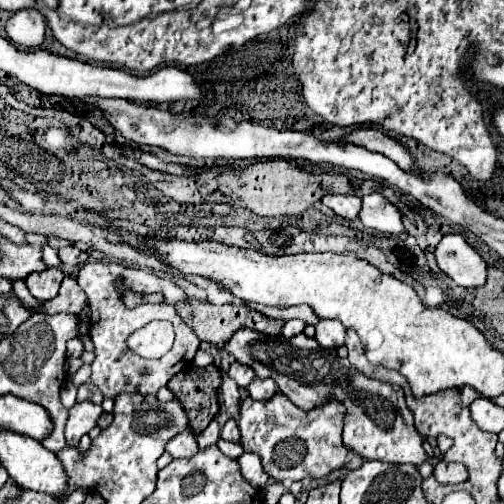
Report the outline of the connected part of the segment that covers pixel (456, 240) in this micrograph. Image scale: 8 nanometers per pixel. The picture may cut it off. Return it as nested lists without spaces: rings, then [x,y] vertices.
[[[444,235],[434,255],[438,267],[460,287],[482,287],[486,283],[486,263],[462,235]]]

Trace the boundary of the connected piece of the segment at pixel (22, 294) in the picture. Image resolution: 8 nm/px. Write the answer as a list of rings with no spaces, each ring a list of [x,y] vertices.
[[[18,279],[18,281],[14,281],[14,293],[22,299],[22,303],[26,303],[28,307],[40,307],[42,303],[40,301],[36,301],[32,295],[30,295],[30,291],[28,291],[28,287],[26,287],[26,283],[22,281],[22,279]]]

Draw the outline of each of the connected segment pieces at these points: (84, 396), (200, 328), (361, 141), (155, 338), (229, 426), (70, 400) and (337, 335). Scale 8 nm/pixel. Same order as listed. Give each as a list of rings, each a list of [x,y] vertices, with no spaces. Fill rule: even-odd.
[[[90,381],[78,387],[78,403],[82,403],[82,401],[92,401],[92,403],[100,405],[100,403],[102,403],[102,399],[104,399],[104,397],[102,397],[100,389],[98,389],[98,387],[94,387]]]
[[[188,299],[188,301],[178,303],[176,311],[182,317],[182,321],[192,327],[192,331],[198,335],[200,341],[206,341],[206,343],[212,343],[212,345],[216,343],[218,347],[222,347],[230,339],[230,333],[234,333],[242,327],[258,329],[260,333],[266,333],[266,335],[280,335],[280,329],[284,325],[284,321],[270,319],[270,317],[266,317],[266,315],[254,311],[254,309],[246,309],[244,303],[240,303],[240,305],[236,305],[236,303],[210,305],[210,303],[202,303],[200,299]]]
[[[366,127],[366,129],[356,129],[352,131],[348,137],[342,139],[344,143],[350,141],[350,143],[356,143],[356,145],[362,145],[366,147],[368,151],[378,151],[386,157],[390,157],[394,163],[398,163],[402,169],[406,171],[414,171],[414,161],[412,161],[412,155],[408,153],[408,149],[404,145],[400,145],[396,139],[384,135],[380,129],[374,129],[374,127]]]
[[[152,321],[146,327],[136,331],[136,337],[128,339],[128,345],[134,353],[146,359],[158,359],[172,349],[174,331],[170,321]]]
[[[228,419],[226,425],[222,427],[222,433],[220,433],[222,439],[226,441],[234,441],[234,443],[240,443],[240,429],[238,429],[238,423],[234,419]]]
[[[66,381],[60,392],[62,404],[70,409],[76,403],[77,388],[71,381]]]
[[[318,321],[314,337],[324,349],[336,349],[338,345],[344,345],[346,327],[340,321]]]

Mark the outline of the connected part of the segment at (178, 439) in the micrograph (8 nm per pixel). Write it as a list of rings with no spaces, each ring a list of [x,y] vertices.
[[[190,429],[178,433],[176,437],[172,437],[168,443],[166,443],[166,451],[174,457],[174,459],[186,459],[186,457],[192,457],[194,453],[198,453],[198,445],[196,445],[196,439],[194,435],[190,433]]]

